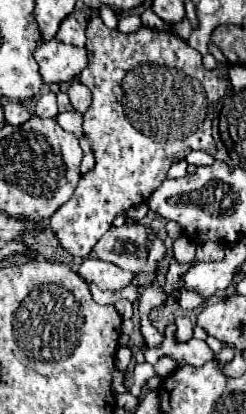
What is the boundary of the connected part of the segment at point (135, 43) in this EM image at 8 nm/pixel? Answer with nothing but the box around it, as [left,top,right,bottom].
[51,17,229,259]

